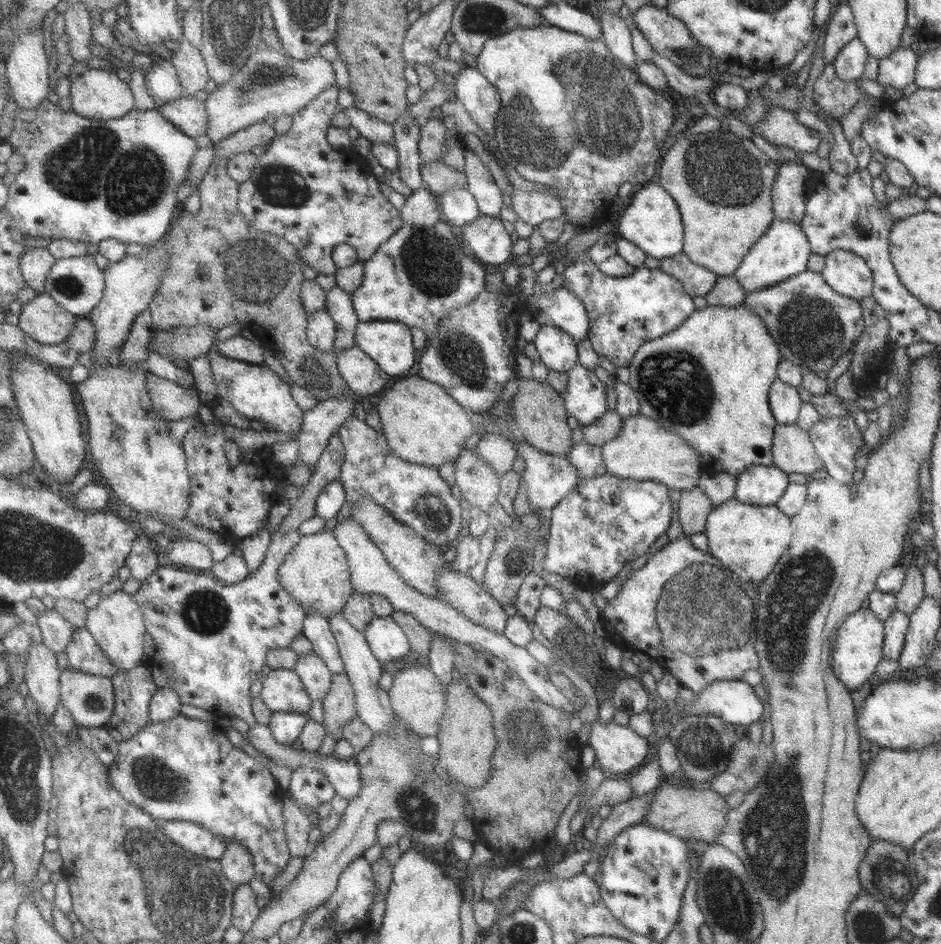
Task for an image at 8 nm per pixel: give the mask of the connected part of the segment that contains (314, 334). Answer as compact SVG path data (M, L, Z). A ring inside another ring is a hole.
M325 308L310 314L308 318L307 334L311 344L319 350L335 351L335 342L338 337L337 322Z

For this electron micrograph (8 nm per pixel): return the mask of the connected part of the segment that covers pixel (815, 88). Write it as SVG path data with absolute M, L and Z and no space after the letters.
M832 62L824 63L823 70L812 86L812 100L817 102L818 108L823 113L835 120L841 119L847 112L850 112L854 108L854 104L863 100L865 96L868 95L857 85L857 80L841 81L835 76Z

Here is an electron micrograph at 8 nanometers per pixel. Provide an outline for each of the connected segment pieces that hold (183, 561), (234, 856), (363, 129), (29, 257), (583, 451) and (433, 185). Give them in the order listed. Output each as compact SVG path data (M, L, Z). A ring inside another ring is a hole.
M186 538L173 540L164 562L177 564L179 568L188 568L197 572L212 569L216 563L209 546Z
M231 842L220 860L227 878L235 882L237 886L249 884L253 878L257 878L257 868L254 855L247 846L241 842Z
M357 106L342 109L350 121L350 126L356 129L362 139L374 143L393 143L395 145L394 126L368 114Z
M48 247L29 249L20 262L27 285L35 288L37 294L45 293L47 277L57 262Z
M581 440L579 443L575 443L567 457L581 479L595 478L606 473L600 446L593 446Z
M444 160L425 163L422 168L422 177L425 186L435 192L437 196L449 189L469 186L467 174L451 168Z

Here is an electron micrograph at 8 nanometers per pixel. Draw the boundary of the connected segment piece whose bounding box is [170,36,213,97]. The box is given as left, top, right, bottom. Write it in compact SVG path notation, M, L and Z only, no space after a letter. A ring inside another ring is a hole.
M185 36L179 39L178 50L171 54L171 62L177 68L185 96L194 96L205 90L207 84L212 83L210 71L202 52L198 50Z

